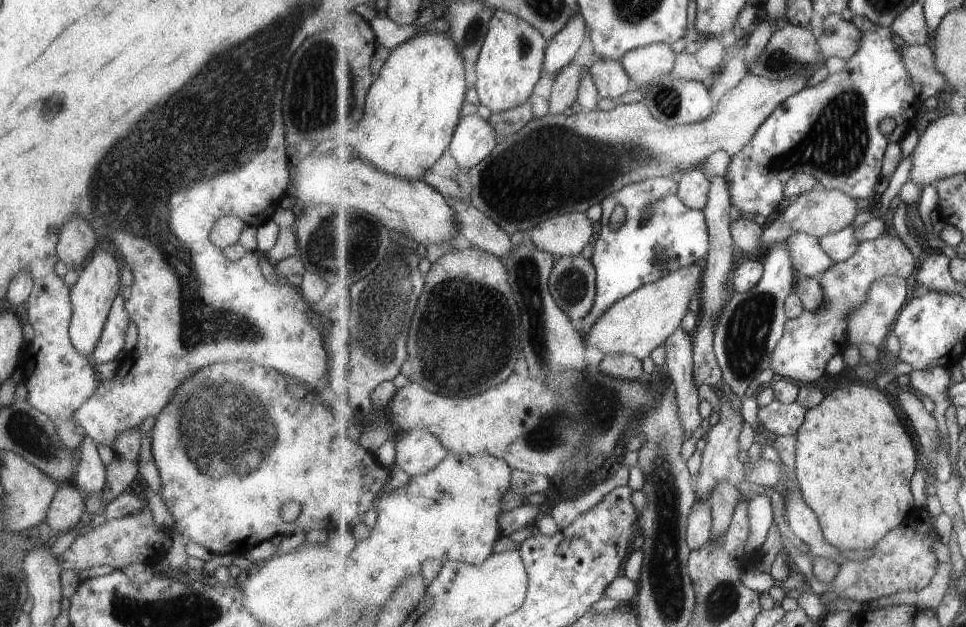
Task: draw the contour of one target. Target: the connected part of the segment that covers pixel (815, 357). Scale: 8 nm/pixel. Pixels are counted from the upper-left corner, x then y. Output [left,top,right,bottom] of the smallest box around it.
[770,232,916,385]

